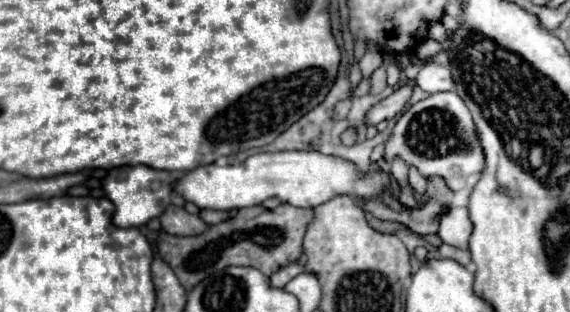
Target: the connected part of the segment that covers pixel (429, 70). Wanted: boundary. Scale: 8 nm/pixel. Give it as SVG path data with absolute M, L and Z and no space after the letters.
M432 59L422 61L416 83L426 93L440 93L440 91L452 91L454 89L454 79L450 75L450 69L444 69L440 63L436 63Z

